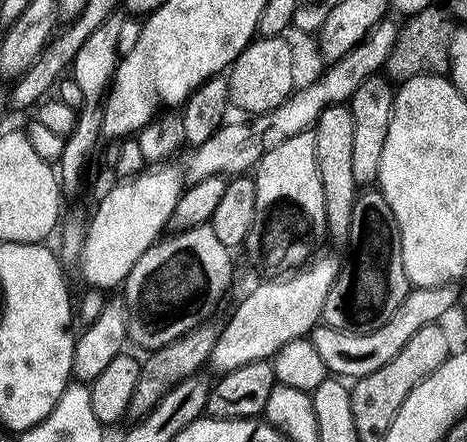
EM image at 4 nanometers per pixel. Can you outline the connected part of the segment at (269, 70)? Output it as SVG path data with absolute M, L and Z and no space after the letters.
M268 35L254 40L242 51L228 75L228 97L248 115L266 114L293 94L294 59L285 36Z

